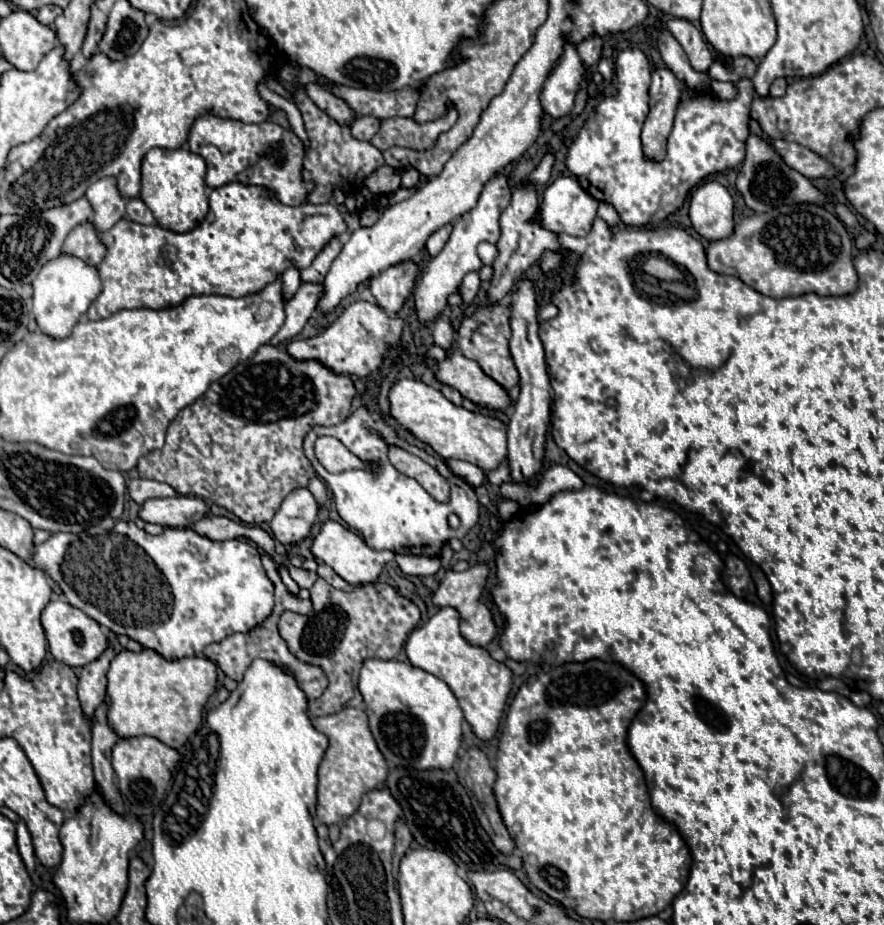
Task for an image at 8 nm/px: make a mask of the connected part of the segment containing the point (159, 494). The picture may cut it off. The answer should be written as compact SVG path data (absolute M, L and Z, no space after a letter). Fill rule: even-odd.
M133 478L129 484L127 484L127 490L129 490L129 496L137 502L137 504L143 504L145 500L149 498L167 498L173 497L177 493L171 486L167 484L161 484L161 482L155 482L155 480L143 480L143 478Z

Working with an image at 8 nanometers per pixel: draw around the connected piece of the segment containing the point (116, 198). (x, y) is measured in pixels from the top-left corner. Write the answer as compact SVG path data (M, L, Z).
M115 178L97 180L95 184L91 184L85 196L93 208L91 224L95 232L109 230L125 216L125 198L121 198L121 194L117 192Z

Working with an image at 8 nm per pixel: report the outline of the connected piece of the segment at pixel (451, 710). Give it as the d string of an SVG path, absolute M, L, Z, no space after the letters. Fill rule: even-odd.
M371 658L371 660L365 660L361 668L359 692L365 702L371 734L375 736L375 742L391 768L419 768L419 770L423 768L451 770L453 768L457 760L457 750L461 746L463 712L457 704L457 698L453 696L453 692L443 680L435 678L433 674L421 668L415 668L409 662Z

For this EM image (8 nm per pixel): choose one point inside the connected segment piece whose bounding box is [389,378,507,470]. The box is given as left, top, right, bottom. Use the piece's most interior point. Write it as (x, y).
(453, 432)

